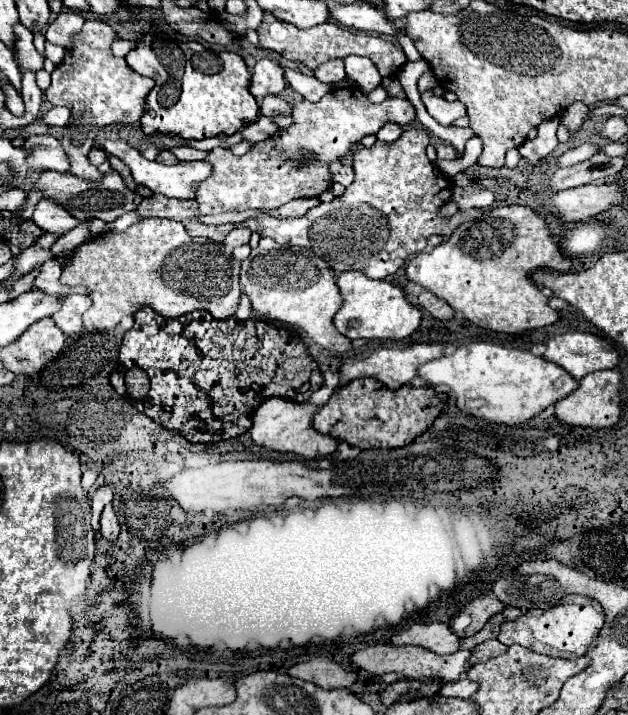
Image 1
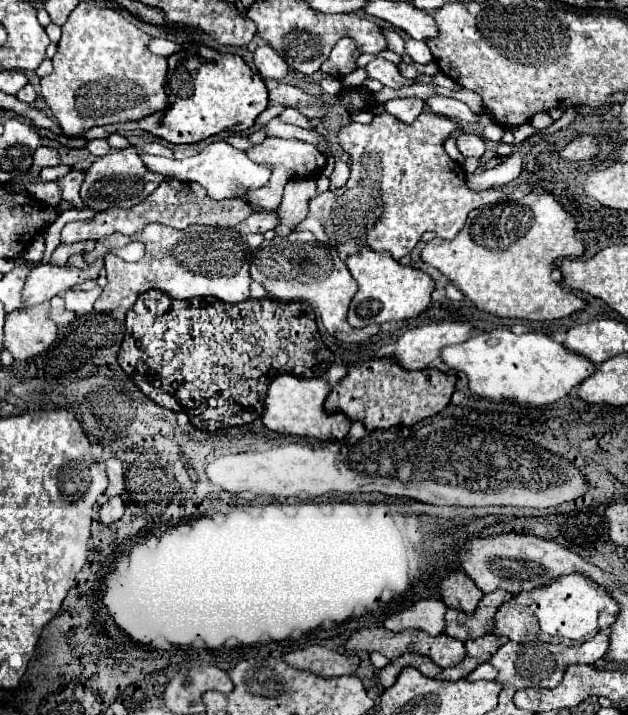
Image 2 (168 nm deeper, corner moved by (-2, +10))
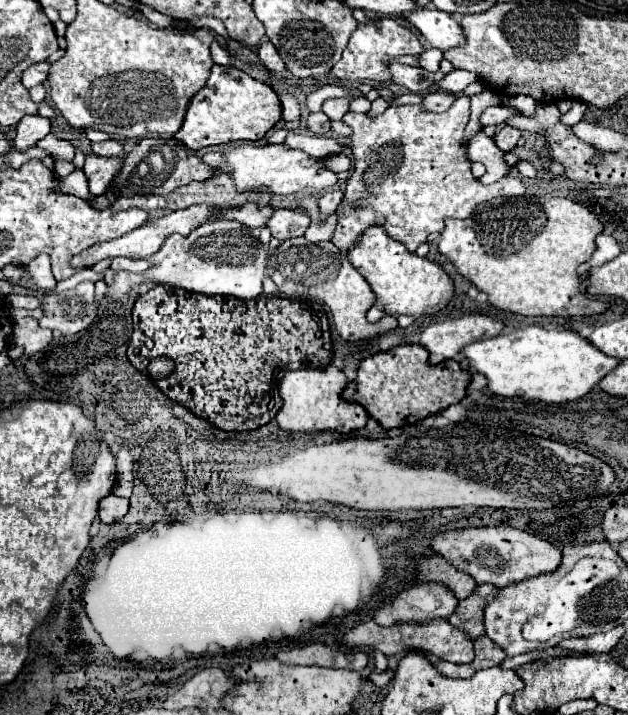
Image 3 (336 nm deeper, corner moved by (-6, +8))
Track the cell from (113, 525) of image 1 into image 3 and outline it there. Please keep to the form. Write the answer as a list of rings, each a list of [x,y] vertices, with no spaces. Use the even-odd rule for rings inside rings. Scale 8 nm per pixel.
[[[108,495],[100,501],[98,507],[98,517],[102,523],[114,523],[120,521],[124,515],[128,513],[128,499],[116,497],[116,495]]]

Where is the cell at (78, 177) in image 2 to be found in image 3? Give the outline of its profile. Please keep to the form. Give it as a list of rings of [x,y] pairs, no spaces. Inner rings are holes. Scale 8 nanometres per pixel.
[[[88,155],[82,171],[88,177],[90,193],[92,195],[102,195],[106,185],[110,183],[112,175],[118,173],[118,167],[122,167],[122,159],[118,159],[118,157],[106,159],[106,157],[98,157],[98,155]]]

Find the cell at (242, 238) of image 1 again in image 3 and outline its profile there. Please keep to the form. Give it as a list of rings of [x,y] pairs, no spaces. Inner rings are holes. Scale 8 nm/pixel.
[[[274,209],[270,219],[266,221],[266,227],[272,231],[272,237],[284,241],[292,237],[300,237],[306,233],[310,225],[310,217],[302,211],[290,211],[290,209]]]

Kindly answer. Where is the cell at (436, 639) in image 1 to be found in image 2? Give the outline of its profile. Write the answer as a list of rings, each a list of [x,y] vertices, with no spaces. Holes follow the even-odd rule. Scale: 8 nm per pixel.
[[[418,599],[404,611],[390,615],[384,621],[384,627],[390,631],[420,629],[430,635],[438,635],[444,631],[444,613],[446,605],[442,599]]]

